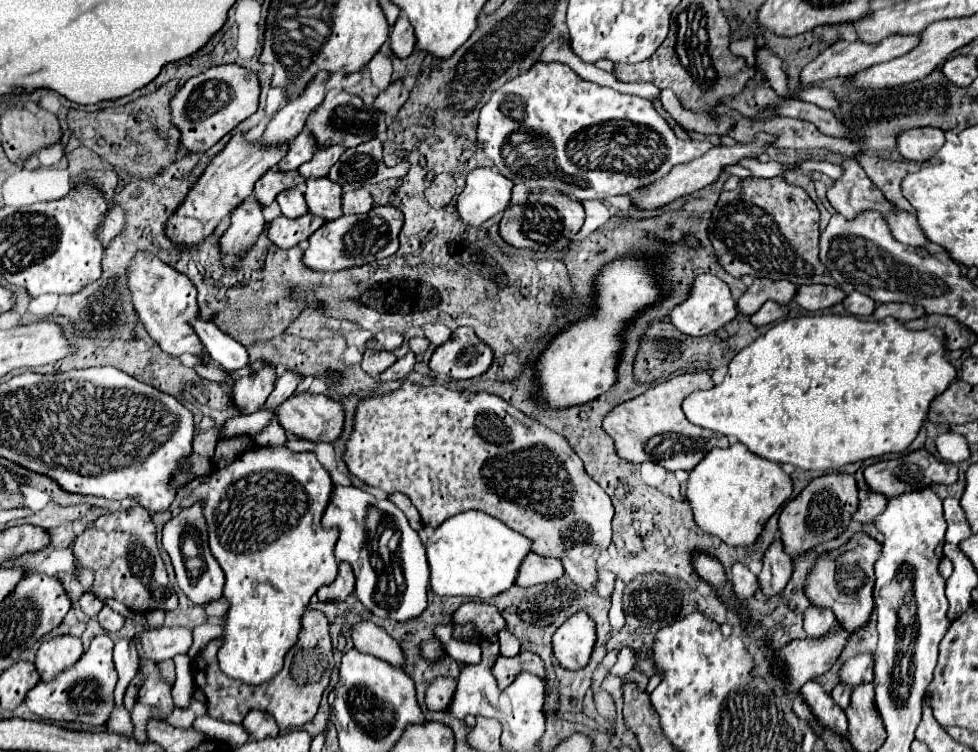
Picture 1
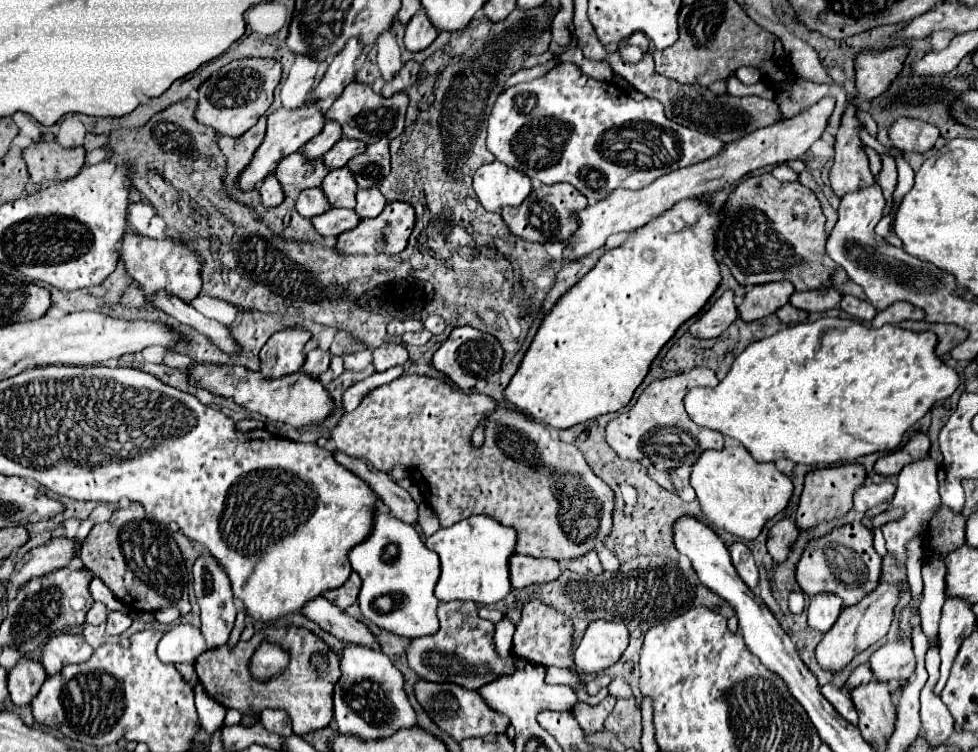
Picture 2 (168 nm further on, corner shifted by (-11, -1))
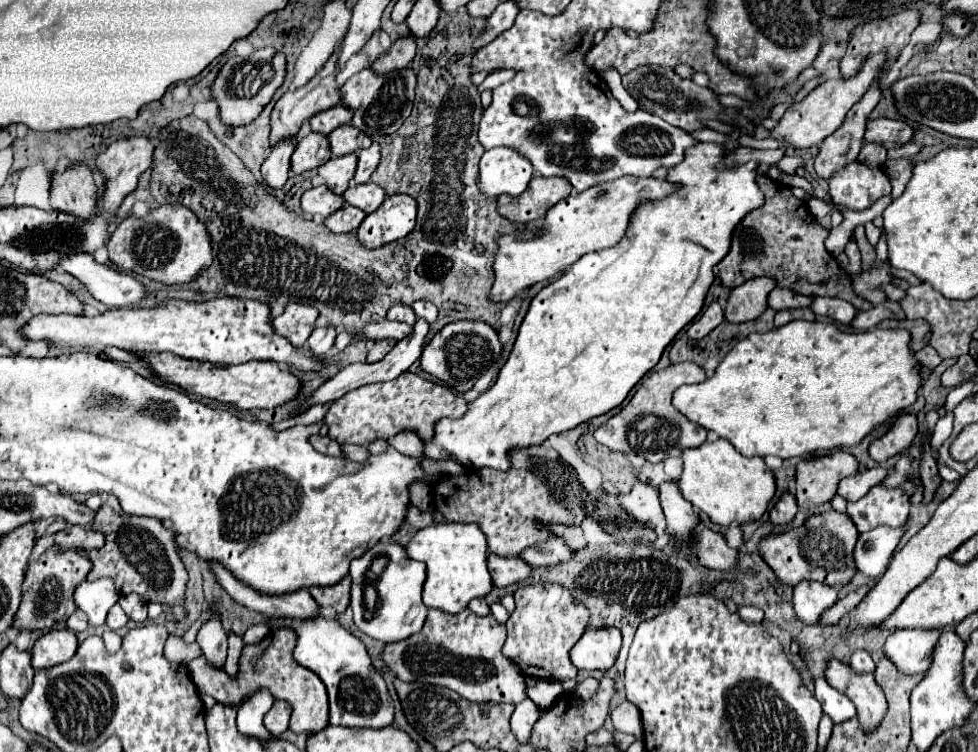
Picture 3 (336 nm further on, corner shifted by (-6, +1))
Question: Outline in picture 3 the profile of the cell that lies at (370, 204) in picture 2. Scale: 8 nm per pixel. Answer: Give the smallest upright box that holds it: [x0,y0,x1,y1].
[343,183,385,213]

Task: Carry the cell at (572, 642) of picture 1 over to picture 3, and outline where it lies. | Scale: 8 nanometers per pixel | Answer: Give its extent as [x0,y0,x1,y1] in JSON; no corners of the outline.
[571,627,621,671]

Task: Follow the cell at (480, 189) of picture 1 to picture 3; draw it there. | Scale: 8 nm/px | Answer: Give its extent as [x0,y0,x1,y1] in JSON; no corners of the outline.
[479,147,533,197]

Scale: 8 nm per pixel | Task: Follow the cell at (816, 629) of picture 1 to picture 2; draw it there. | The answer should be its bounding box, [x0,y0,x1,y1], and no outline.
[808,593,842,633]

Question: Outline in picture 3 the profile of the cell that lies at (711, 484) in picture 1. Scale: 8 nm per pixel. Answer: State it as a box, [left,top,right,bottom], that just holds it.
[679,439,775,527]

